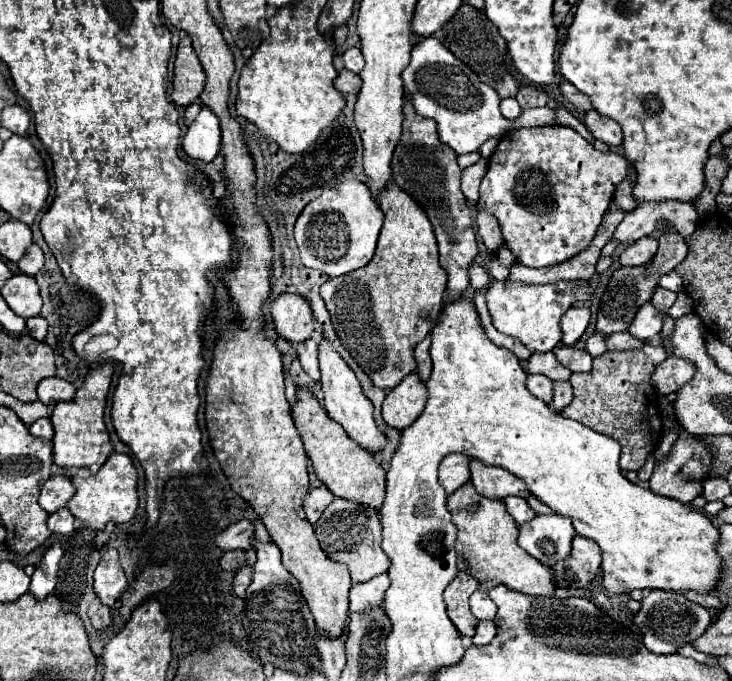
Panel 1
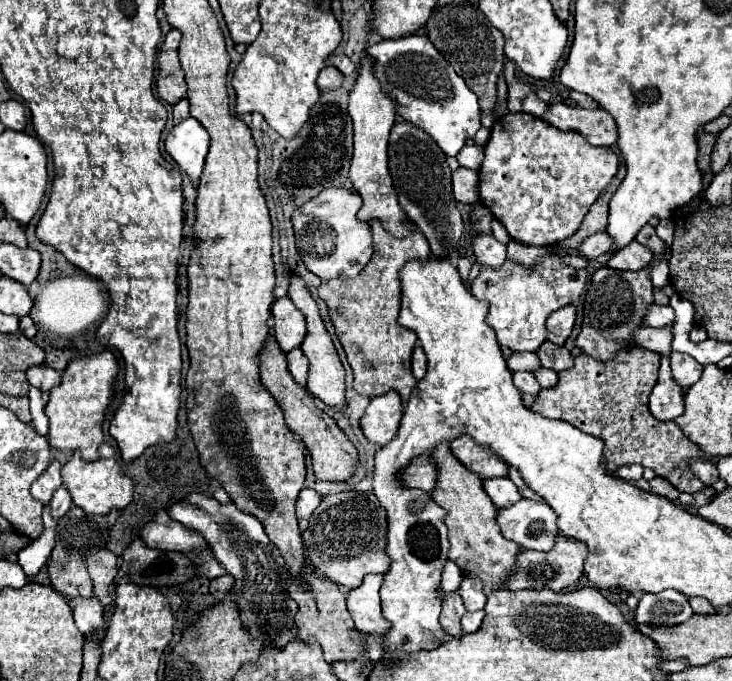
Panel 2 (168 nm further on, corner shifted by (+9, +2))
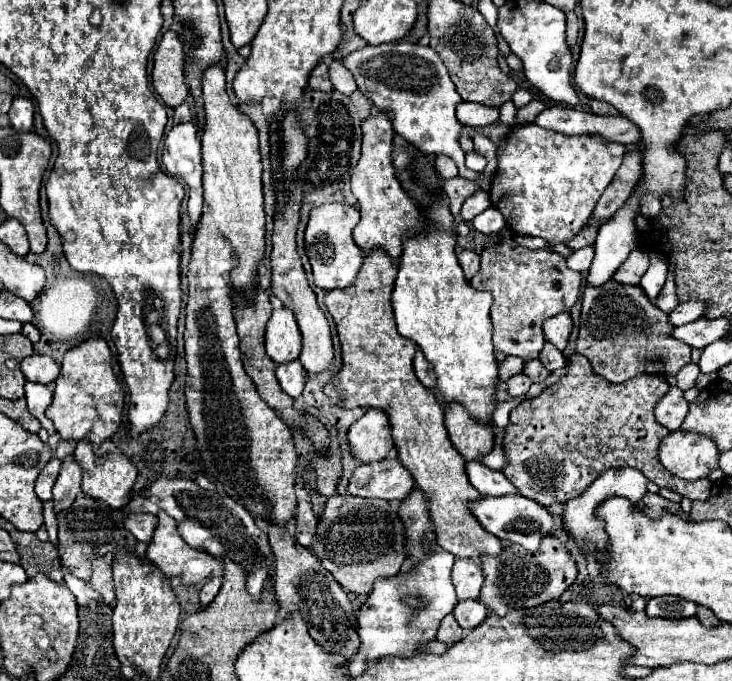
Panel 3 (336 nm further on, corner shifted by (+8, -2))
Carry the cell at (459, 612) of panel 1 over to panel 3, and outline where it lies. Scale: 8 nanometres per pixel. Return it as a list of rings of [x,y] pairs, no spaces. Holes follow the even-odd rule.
[[[448,614],[448,616],[442,618],[440,628],[438,628],[438,636],[436,636],[440,642],[444,642],[444,644],[454,644],[454,642],[462,640],[464,636],[466,636],[466,632],[458,626],[454,614]]]

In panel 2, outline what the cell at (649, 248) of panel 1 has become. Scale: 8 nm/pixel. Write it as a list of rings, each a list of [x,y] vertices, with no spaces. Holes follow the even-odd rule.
[[[633,240],[629,246],[615,252],[609,258],[607,266],[615,268],[615,270],[631,270],[631,272],[635,272],[635,270],[645,268],[651,262],[651,258],[653,258],[653,252],[647,246]]]

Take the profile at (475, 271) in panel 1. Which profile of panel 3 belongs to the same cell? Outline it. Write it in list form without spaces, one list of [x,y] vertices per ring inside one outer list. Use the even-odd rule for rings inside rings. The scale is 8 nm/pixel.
[[[464,250],[464,252],[458,256],[458,262],[460,262],[462,270],[464,270],[466,280],[470,280],[470,278],[480,270],[480,258],[478,258],[478,254],[472,252],[472,250]]]

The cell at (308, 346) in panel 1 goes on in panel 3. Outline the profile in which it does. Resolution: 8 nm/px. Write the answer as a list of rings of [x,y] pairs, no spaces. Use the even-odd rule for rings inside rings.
[[[298,360],[278,364],[276,376],[278,376],[278,382],[280,382],[282,390],[284,390],[288,396],[298,398],[298,396],[302,394],[304,384],[306,384],[306,370],[302,368],[302,364],[300,364]]]

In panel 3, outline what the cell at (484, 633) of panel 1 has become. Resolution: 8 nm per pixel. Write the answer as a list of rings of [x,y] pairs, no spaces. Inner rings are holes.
[[[476,600],[474,602],[458,602],[458,606],[454,608],[452,614],[462,628],[472,630],[488,616],[488,608],[482,602],[476,602]]]

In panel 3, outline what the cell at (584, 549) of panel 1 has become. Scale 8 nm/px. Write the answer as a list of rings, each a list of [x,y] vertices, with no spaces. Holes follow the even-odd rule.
[[[554,536],[542,538],[542,546],[538,552],[522,550],[520,546],[508,546],[500,560],[498,558],[482,558],[484,586],[480,594],[480,602],[484,602],[494,614],[504,616],[510,608],[532,608],[544,604],[548,600],[556,600],[562,596],[566,588],[576,580],[578,568],[568,552],[568,548]]]

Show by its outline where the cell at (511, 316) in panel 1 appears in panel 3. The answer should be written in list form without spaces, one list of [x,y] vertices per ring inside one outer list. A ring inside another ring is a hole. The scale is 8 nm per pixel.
[[[506,240],[498,248],[502,248],[502,250],[484,250],[482,252],[480,270],[470,280],[470,284],[476,290],[490,292],[494,298],[494,304],[490,308],[494,348],[504,354],[518,356],[522,360],[532,360],[532,358],[538,358],[538,354],[546,342],[544,334],[542,334],[542,322],[546,318],[552,318],[552,316],[564,312],[564,310],[570,310],[576,304],[580,286],[582,286],[582,274],[570,270],[566,266],[566,260],[552,250],[528,250],[524,246],[518,246],[514,240]]]

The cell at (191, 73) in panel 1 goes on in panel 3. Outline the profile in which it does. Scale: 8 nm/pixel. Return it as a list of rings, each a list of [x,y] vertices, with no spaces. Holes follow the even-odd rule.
[[[168,30],[154,52],[152,86],[172,108],[180,106],[190,92],[184,76],[184,56],[184,44],[178,32]]]

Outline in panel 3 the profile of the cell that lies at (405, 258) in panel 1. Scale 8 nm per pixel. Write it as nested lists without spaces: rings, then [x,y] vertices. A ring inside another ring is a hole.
[[[382,248],[366,252],[356,282],[350,288],[330,290],[324,304],[332,314],[342,344],[342,370],[324,388],[324,394],[342,408],[384,408],[390,416],[392,438],[400,462],[412,472],[416,486],[430,504],[430,520],[434,524],[440,548],[464,560],[482,560],[482,556],[498,558],[504,542],[482,528],[468,504],[478,500],[478,490],[468,482],[466,462],[454,450],[444,424],[444,408],[432,390],[424,388],[412,368],[416,344],[402,338],[396,330],[392,314],[392,288],[398,266]]]

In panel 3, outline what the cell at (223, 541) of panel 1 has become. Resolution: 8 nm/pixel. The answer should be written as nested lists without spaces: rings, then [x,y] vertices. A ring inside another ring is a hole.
[[[134,514],[130,518],[124,520],[124,526],[144,544],[148,544],[152,540],[152,534],[156,530],[156,516],[152,514]]]

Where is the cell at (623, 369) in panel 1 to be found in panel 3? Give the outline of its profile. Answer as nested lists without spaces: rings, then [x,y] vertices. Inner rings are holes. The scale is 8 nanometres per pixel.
[[[572,354],[568,372],[556,384],[544,388],[542,394],[534,400],[522,400],[510,412],[510,422],[504,434],[504,446],[508,454],[506,470],[502,470],[504,476],[518,488],[522,496],[532,498],[546,508],[554,502],[568,502],[580,496],[602,472],[610,468],[624,468],[624,466],[638,468],[640,472],[644,472],[644,476],[650,482],[658,484],[660,488],[670,488],[690,500],[706,500],[710,496],[710,486],[712,486],[710,480],[688,482],[670,474],[660,464],[658,448],[662,438],[666,438],[670,430],[660,422],[656,422],[652,408],[654,402],[658,402],[658,398],[662,398],[666,390],[668,390],[668,382],[664,376],[658,374],[638,374],[628,382],[612,384],[602,376],[598,376],[584,356]]]

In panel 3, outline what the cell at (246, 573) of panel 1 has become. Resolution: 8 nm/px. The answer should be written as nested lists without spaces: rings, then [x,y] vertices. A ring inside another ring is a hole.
[[[214,576],[214,578],[210,578],[210,580],[204,584],[202,592],[200,592],[200,602],[202,602],[204,606],[208,606],[208,604],[216,598],[220,586],[222,586],[222,576]]]

